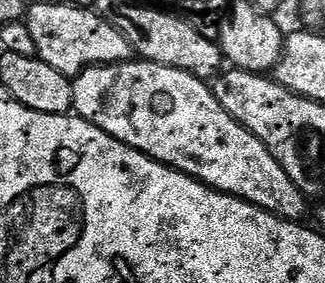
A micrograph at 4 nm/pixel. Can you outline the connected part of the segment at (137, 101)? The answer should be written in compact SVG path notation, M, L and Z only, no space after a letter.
M132 60L130 62L120 62L118 66L90 66L88 70L82 70L79 74L74 75L71 87L73 88L74 113L78 117L84 118L86 122L92 122L94 126L101 128L118 142L124 142L129 148L139 150L142 154L148 154L153 160L164 162L166 166L172 166L174 170L180 170L181 173L187 174L190 178L196 178L198 182L204 182L213 190L220 190L223 194L231 194L234 198L240 198L243 202L253 204L265 212L276 214L278 218L285 218L289 222L298 223L302 223L306 219L303 217L306 216L307 205L309 205L307 195L300 192L297 184L293 184L293 180L289 180L289 176L285 176L285 168L281 168L281 164L277 164L277 160L273 160L269 148L265 148L265 144L261 144L261 140L257 140L257 136L253 136L240 122L233 120L233 116L229 116L229 112L225 112L225 108L221 108L221 104L217 104L214 89L204 79L195 78L189 72L169 68L165 64L157 64L146 60Z

